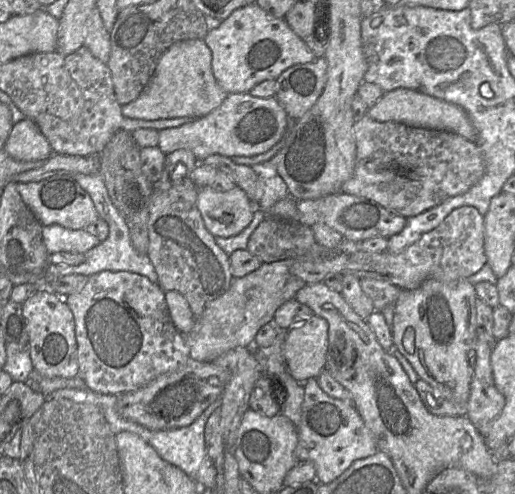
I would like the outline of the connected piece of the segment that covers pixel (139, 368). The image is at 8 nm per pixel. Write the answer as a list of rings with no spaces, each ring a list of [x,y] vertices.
[[[103,271],[98,274],[89,276],[85,286],[76,293],[63,297],[74,315],[76,326],[77,357],[79,364],[79,377],[86,383],[87,387],[97,393],[121,395],[127,392],[140,389],[159,376],[172,372],[189,360],[189,349],[185,343],[184,335],[181,334],[174,326],[169,314],[168,306],[165,299],[166,292],[157,284],[152,283],[147,277],[130,272],[112,272]]]

